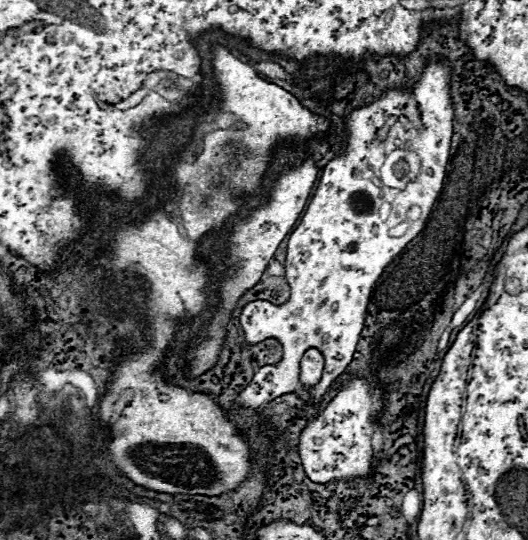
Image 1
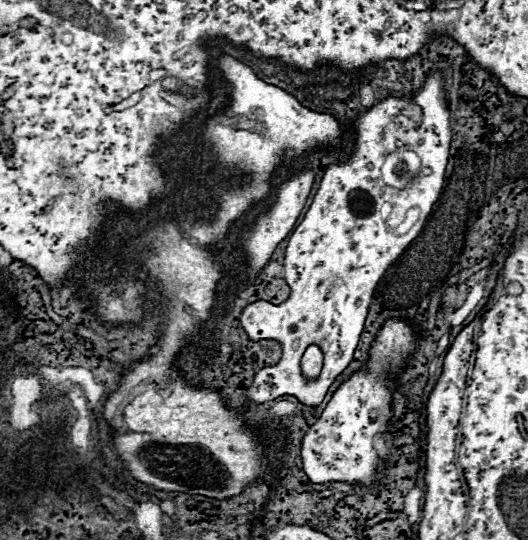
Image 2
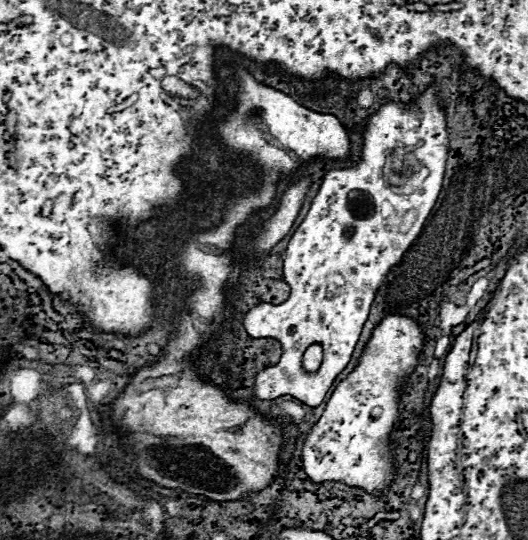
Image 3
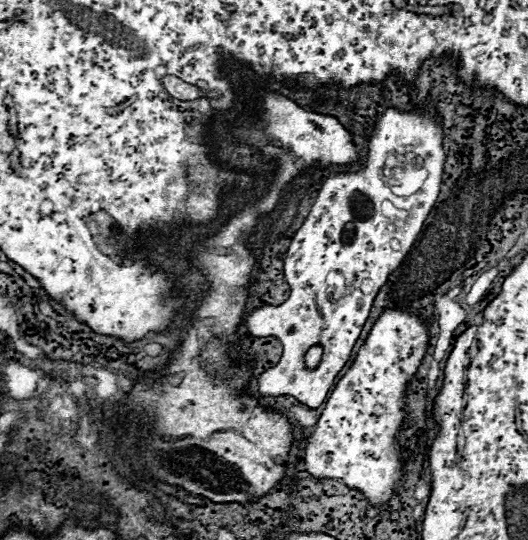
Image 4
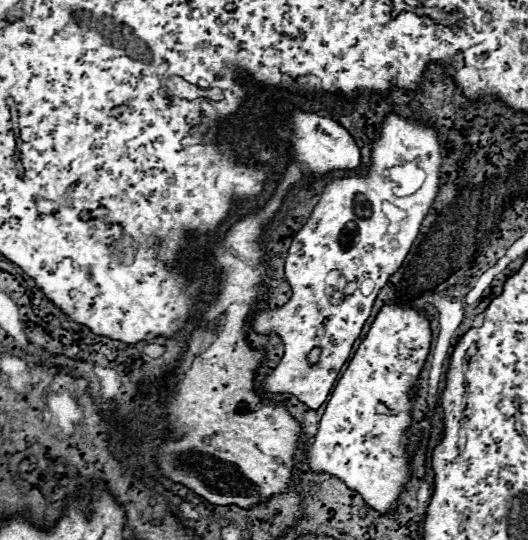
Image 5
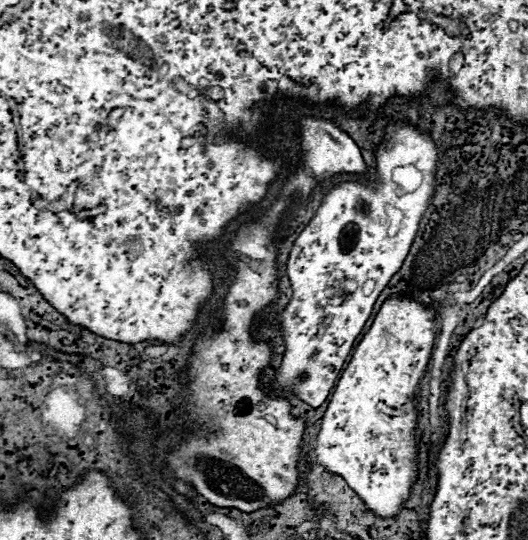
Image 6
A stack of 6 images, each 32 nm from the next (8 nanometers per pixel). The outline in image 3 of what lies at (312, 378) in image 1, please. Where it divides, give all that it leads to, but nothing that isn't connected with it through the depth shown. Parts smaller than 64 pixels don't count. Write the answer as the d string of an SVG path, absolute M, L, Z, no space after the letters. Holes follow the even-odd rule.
M312 344L306 354L304 354L304 370L306 372L316 372L320 368L320 362L322 362L322 348L318 344Z

